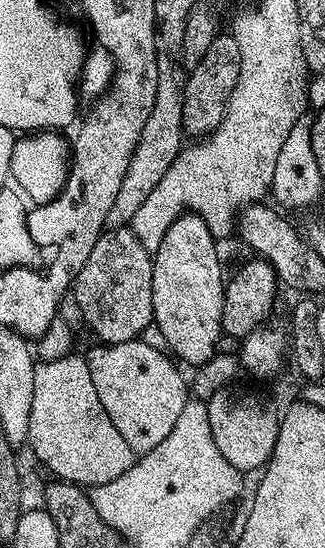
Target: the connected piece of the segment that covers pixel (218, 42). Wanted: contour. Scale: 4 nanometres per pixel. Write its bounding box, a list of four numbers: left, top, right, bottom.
[182,33,241,136]

